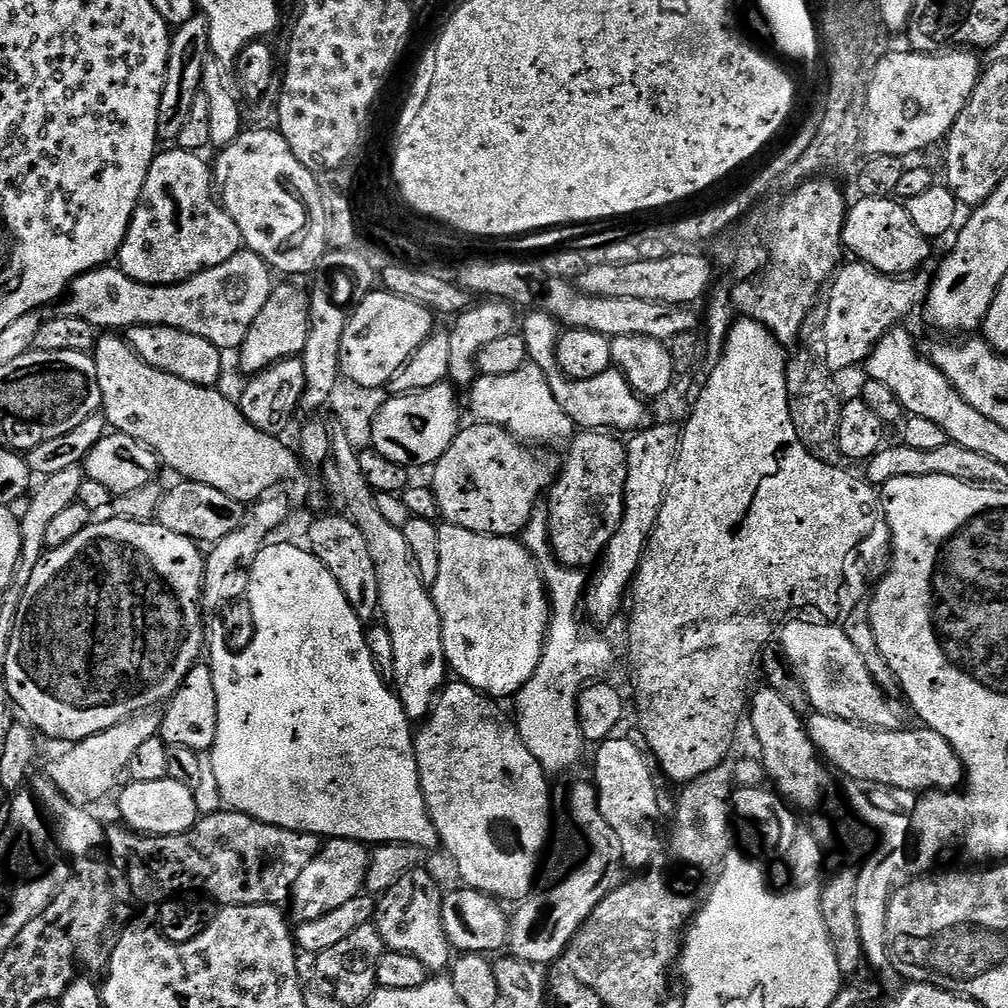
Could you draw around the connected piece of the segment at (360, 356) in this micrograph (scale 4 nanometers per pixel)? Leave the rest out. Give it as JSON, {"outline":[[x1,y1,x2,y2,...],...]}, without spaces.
{"outline":[[373,290,368,296,359,298,357,304,356,309,351,309,346,330,342,333,340,370,344,378,362,387,383,388,391,385,393,376,404,369,414,350,418,350,418,346,432,335,434,314,426,306,418,306,418,302,410,302,410,298,398,298,398,294,390,294,387,290]]}

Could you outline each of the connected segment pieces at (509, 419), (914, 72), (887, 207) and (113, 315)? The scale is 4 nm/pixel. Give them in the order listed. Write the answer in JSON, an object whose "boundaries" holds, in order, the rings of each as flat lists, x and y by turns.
{"boundaries":[[[531,362,523,368,514,370,514,374,501,376,477,375,470,386,472,392,472,412,477,421,496,424,504,428,517,441,527,442,532,446,552,444,555,440,567,441,573,435,572,419,554,402,554,394,550,390,550,382,546,374,537,364]],[[896,50,889,51,888,55,884,56,878,62,877,69,874,70,872,81,868,86,868,97,865,104,864,116,864,135,862,148,868,156,877,156,878,154,890,154,891,156,898,156,901,158,909,158,915,152,920,152,923,148,928,148,931,144,938,145,947,137,951,127,954,126,955,119,962,113,963,108,967,102,970,101,970,96,974,94,976,83,980,80,982,73,982,63,975,51,972,50,949,50,946,52,913,52,911,50,903,50,904,52,896,52]],[[864,197,856,208,851,209,848,217,844,219,844,246,849,253,853,252,855,259,859,263,866,264,873,268,874,271,880,272,883,276,910,276,921,271,920,268,928,260,932,248,929,237,922,234,922,230,918,230,918,226,914,226,914,222,910,222,910,214,907,207,899,199]],[[247,250,236,252,234,258,222,262,222,266,214,266,190,277,189,280,183,280,180,284,143,284,127,276,119,267,101,266,72,281,70,295,67,297,67,300,69,299,67,315,84,321,89,329,127,330,138,324,170,326,174,330,194,334,198,338,206,338,206,342,210,342,215,348,236,350,246,338,250,326,254,326,254,318,258,318,262,306,266,306,266,298,270,298,274,287,272,276,274,277,274,272,268,267,268,263,258,254]]]}

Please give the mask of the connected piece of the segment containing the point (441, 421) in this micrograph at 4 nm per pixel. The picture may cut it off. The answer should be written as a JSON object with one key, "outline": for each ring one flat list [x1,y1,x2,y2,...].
{"outline":[[445,382,421,392,393,395,373,418,371,447,382,458,390,458,390,462,409,470,435,466,462,427,455,391,451,383]]}

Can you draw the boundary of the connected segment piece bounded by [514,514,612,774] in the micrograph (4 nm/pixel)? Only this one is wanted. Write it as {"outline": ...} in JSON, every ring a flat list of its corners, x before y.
{"outline":[[532,515,530,522,524,527,522,543,533,560,539,562,538,571,546,589,550,619,548,639,538,662,538,670,534,670,526,686,514,697,514,723,520,731,522,742,526,742,530,754,534,754,545,773,568,772,583,758,586,747,576,717,576,699,589,684,607,677,604,675,612,668,612,648,602,637,580,628,579,612,582,612,586,576,581,569,567,568,555,558,549,558,552,556,552,545,548,543,547,515]]}

